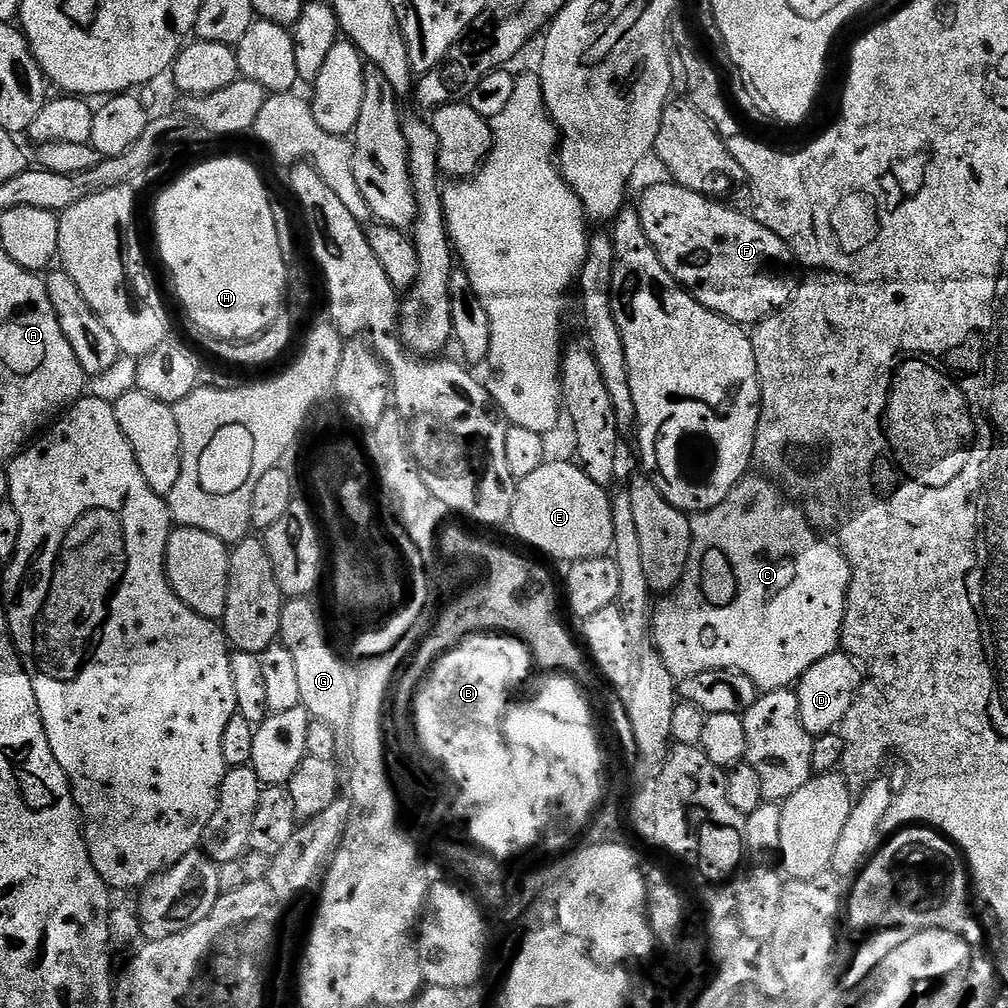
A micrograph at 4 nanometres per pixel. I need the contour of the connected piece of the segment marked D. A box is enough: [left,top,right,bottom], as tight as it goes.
[794,650,861,738]

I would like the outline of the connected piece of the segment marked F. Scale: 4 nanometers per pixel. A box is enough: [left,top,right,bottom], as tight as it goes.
[638,182,798,326]

